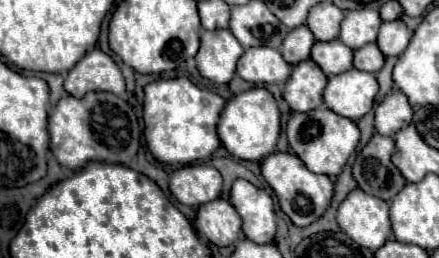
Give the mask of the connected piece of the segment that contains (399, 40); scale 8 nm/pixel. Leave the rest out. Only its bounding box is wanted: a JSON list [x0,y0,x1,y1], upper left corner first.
[376,19,412,57]

